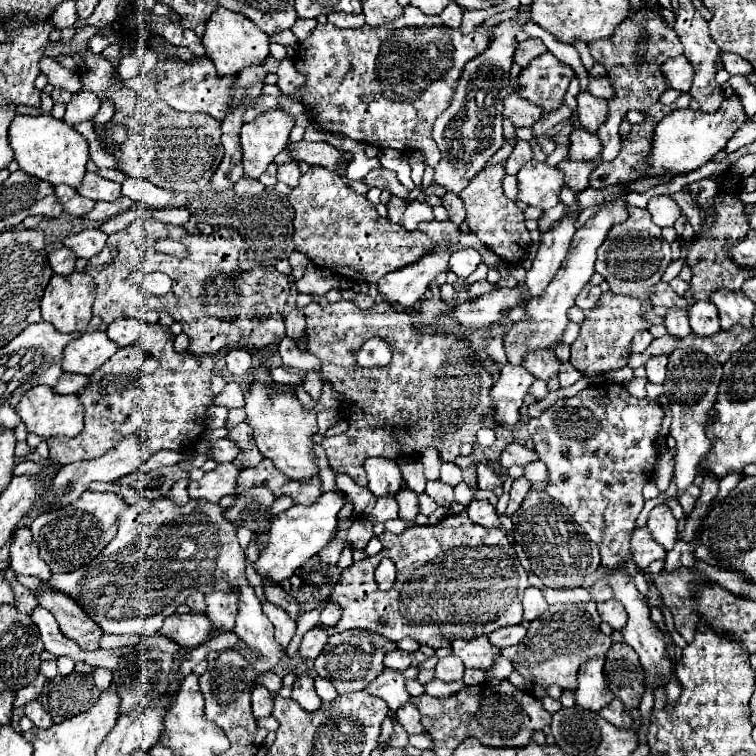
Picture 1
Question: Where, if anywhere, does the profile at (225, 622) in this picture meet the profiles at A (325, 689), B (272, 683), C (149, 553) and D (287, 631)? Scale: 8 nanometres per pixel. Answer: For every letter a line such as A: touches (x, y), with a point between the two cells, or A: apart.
A: apart
B: apart
C: touches (238, 600)
D: apart

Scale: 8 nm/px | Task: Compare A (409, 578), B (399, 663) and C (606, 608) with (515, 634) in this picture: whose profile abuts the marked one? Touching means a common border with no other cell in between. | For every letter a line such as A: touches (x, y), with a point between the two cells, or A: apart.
A: touches (503, 627)
B: apart
C: apart

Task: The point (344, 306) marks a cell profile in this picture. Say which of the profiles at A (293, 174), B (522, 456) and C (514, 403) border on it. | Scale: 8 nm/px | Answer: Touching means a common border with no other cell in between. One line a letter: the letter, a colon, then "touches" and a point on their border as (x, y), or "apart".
A: apart
B: touches (502, 450)
C: touches (493, 411)

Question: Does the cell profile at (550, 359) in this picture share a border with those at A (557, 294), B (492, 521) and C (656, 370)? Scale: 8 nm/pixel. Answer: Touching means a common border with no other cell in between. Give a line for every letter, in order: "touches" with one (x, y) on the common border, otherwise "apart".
A: touches (533, 351)
B: apart
C: apart

